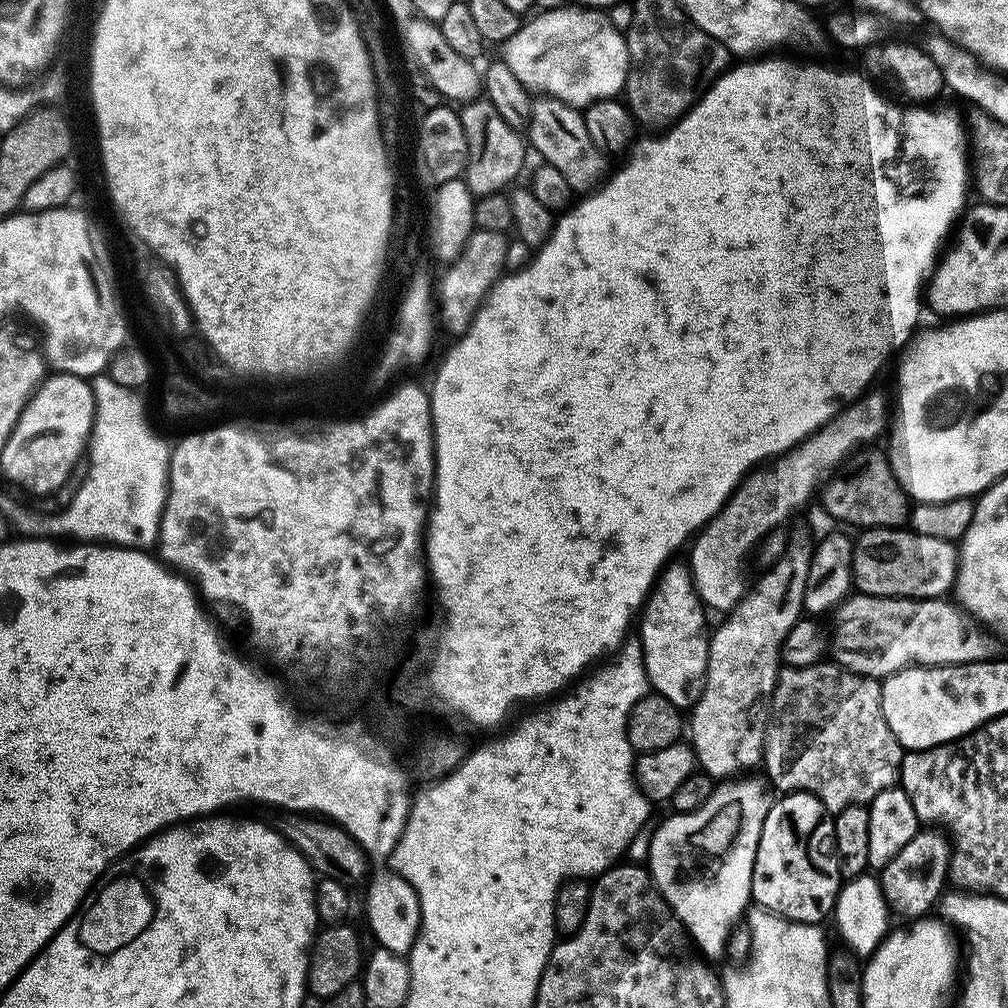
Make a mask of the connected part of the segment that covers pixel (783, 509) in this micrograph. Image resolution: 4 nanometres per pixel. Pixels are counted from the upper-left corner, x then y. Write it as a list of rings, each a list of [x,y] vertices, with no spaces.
[[[869,390],[863,396],[856,397],[820,428],[819,431],[808,436],[801,444],[796,445],[790,452],[785,452],[771,465],[769,472],[756,470],[745,479],[744,483],[733,492],[730,499],[724,503],[720,513],[713,520],[704,525],[702,531],[691,541],[692,560],[690,559],[690,573],[692,587],[705,609],[727,614],[740,603],[750,591],[748,582],[748,555],[775,530],[779,524],[784,524],[799,508],[804,508],[812,500],[812,495],[819,493],[830,480],[841,471],[844,459],[851,452],[872,444],[880,435],[887,433],[890,428],[890,408],[888,400],[880,392]]]

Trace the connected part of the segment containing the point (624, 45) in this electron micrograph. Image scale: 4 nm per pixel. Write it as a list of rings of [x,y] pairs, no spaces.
[[[557,6],[539,14],[541,16],[533,15],[529,24],[528,21],[521,23],[520,29],[502,45],[502,59],[506,66],[520,78],[528,76],[526,84],[529,89],[581,110],[595,100],[610,100],[625,91],[628,82],[628,42],[625,33],[614,30],[603,11],[579,6]]]

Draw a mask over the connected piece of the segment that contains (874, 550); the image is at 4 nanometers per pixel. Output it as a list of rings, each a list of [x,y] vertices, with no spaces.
[[[869,528],[859,533],[852,549],[852,583],[866,596],[900,596],[904,600],[934,600],[953,591],[958,567],[958,548],[951,540],[926,538],[900,528]]]

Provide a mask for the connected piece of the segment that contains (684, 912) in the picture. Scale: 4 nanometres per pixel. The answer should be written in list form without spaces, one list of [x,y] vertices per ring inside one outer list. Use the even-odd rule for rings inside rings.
[[[740,778],[713,787],[712,795],[706,803],[693,812],[672,814],[651,833],[646,867],[652,877],[656,891],[672,908],[672,913],[680,919],[693,945],[705,957],[725,955],[732,932],[741,923],[752,900],[752,871],[758,850],[758,838],[762,834],[762,822],[768,813],[770,796],[756,780]],[[733,808],[737,812],[736,824],[727,824]]]

